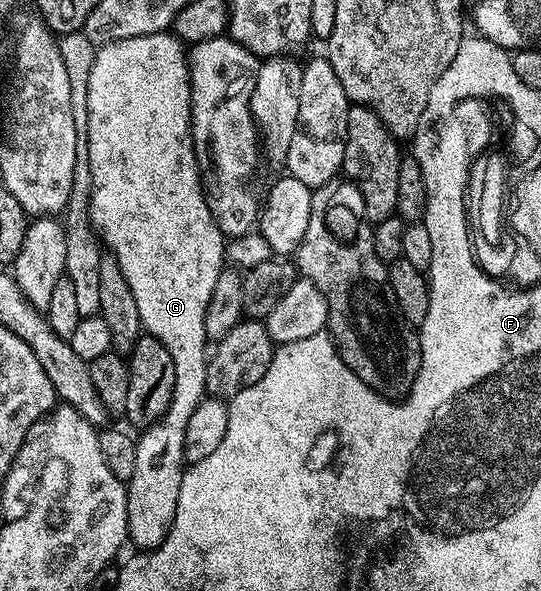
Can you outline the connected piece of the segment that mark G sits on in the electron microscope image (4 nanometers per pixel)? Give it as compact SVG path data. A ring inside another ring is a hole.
M171 31L155 32L149 36L126 38L113 44L105 44L97 51L94 66L90 70L88 79L88 161L90 162L90 178L92 179L92 193L88 217L98 233L103 247L122 266L122 274L126 274L126 282L130 282L130 290L134 294L134 302L138 302L141 329L147 335L158 338L166 350L170 350L170 358L174 358L176 373L174 374L174 394L168 403L168 409L154 421L149 428L143 429L135 437L136 461L134 474L126 482L128 489L128 538L140 550L155 550L166 538L170 526L174 522L174 514L178 506L178 490L182 490L182 478L186 461L184 459L184 443L186 442L186 426L190 422L190 414L194 414L194 406L206 396L206 370L210 359L210 344L206 334L206 306L210 306L210 294L214 290L214 282L218 282L218 274L225 271L226 261L224 250L226 237L218 230L214 218L210 214L210 206L204 197L204 186L200 182L200 163L196 160L196 151L192 141L192 95L190 94L190 74L188 73L188 57L185 45L179 36Z

